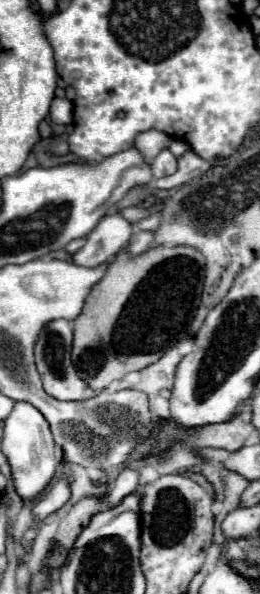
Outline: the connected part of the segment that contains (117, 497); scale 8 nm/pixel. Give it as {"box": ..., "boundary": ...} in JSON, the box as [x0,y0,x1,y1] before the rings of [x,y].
{"box":[107,466,139,508],"boundary":[[[125,466],[125,468],[119,472],[119,476],[115,478],[115,482],[113,482],[113,486],[111,486],[109,494],[107,494],[107,506],[113,508],[113,506],[117,506],[127,494],[135,492],[135,490],[137,490],[137,482],[139,482],[139,472],[133,470],[131,466]]]}

